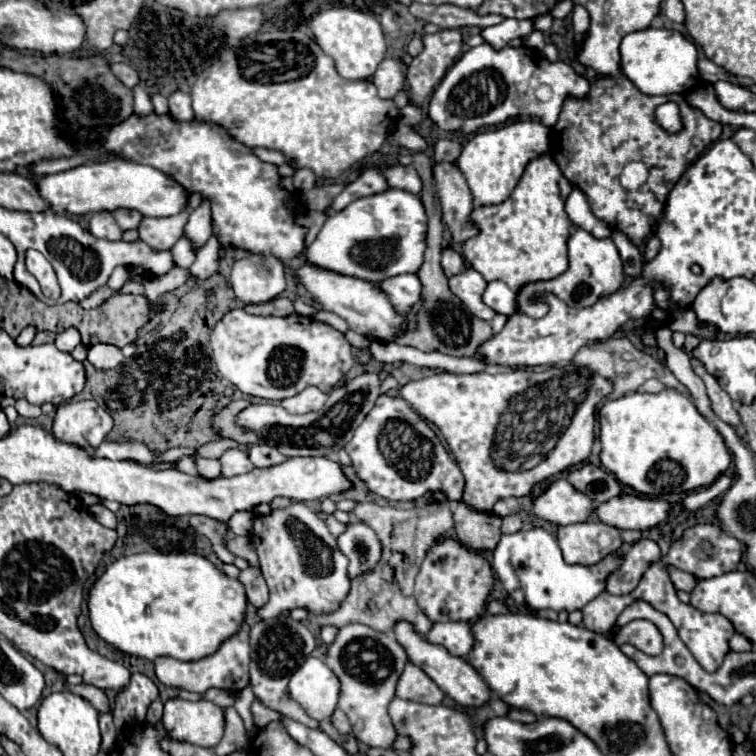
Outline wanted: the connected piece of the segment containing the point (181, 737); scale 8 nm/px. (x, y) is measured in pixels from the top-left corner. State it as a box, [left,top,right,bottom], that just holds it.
[162,698,224,748]

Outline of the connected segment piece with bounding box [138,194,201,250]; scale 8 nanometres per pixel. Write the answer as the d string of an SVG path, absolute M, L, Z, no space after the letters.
M193 195L189 197L189 202L185 210L178 216L168 216L168 218L142 218L140 222L140 240L150 244L156 250L170 250L178 238L182 238L182 228L186 224L190 214L200 205L201 200L194 200Z

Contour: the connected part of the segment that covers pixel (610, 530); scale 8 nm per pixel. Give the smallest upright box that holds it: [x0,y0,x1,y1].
[556,518,622,564]

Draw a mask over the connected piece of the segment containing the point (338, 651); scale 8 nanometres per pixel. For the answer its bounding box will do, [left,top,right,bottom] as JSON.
[326,624,408,750]

